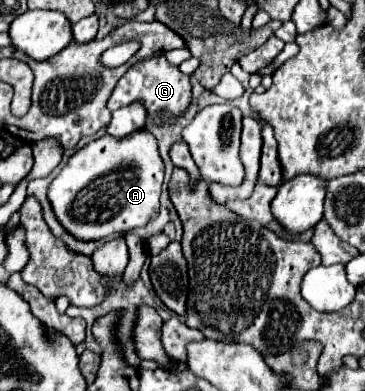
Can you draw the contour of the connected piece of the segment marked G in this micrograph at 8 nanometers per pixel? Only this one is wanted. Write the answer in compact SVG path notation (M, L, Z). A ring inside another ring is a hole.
M156 54L152 58L146 58L144 62L134 64L118 82L116 90L112 92L110 100L108 100L108 110L118 110L124 106L130 106L134 102L142 102L146 108L148 116L154 116L154 122L158 122L158 116L162 112L168 112L170 118L178 118L182 116L188 106L192 104L192 84L190 84L190 76L182 74L176 66L172 66L166 60L166 54Z

